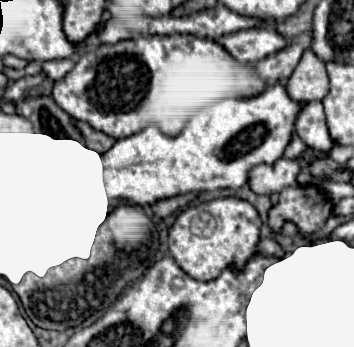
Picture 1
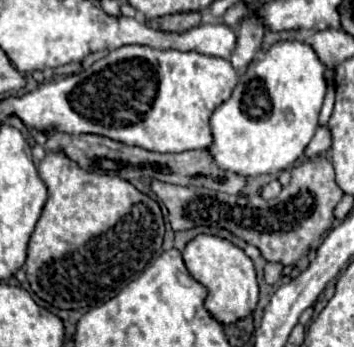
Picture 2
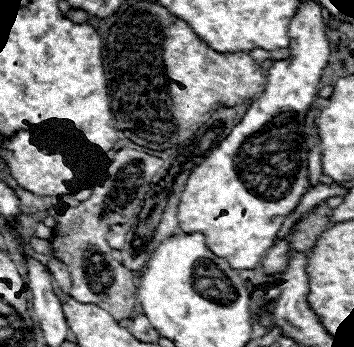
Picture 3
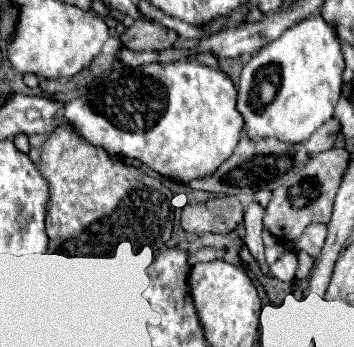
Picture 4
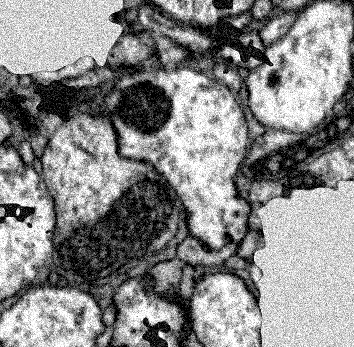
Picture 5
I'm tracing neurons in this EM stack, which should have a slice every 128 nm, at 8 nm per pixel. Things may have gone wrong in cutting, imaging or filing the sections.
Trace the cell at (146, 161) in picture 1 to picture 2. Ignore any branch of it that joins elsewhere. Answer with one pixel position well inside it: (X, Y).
(274, 113)

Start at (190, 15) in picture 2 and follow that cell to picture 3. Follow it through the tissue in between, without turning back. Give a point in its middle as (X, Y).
(307, 229)

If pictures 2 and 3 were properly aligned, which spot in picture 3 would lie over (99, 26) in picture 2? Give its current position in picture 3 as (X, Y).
(344, 172)

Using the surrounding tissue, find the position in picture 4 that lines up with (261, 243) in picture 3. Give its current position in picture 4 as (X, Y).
(200, 67)

